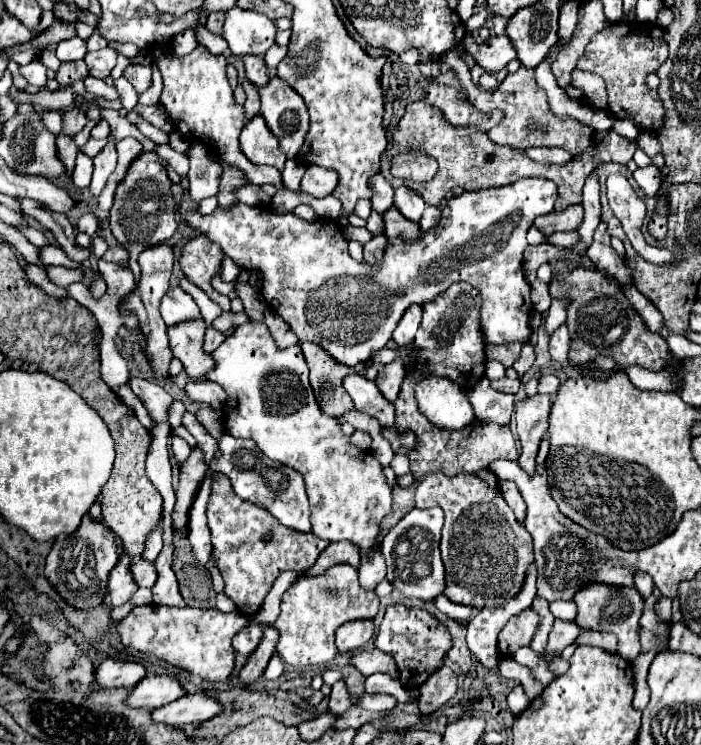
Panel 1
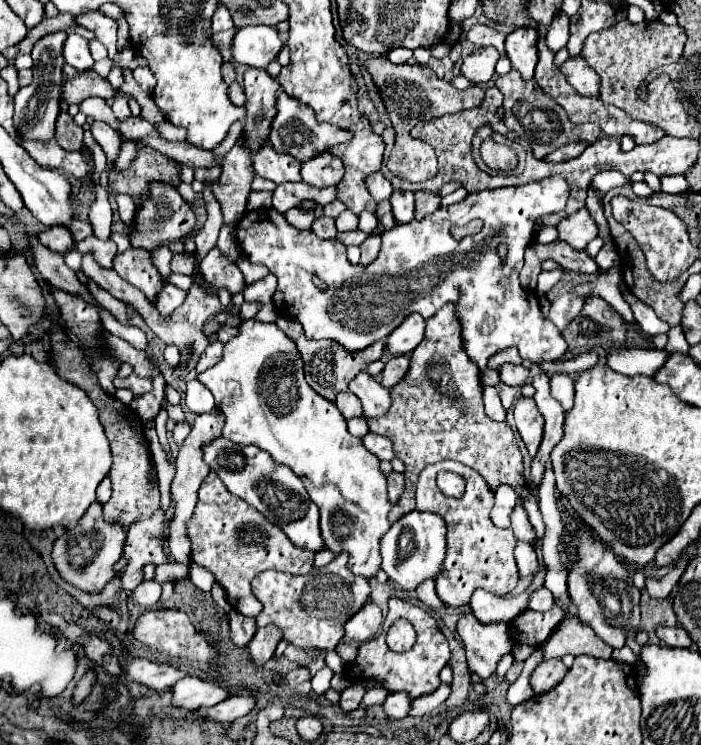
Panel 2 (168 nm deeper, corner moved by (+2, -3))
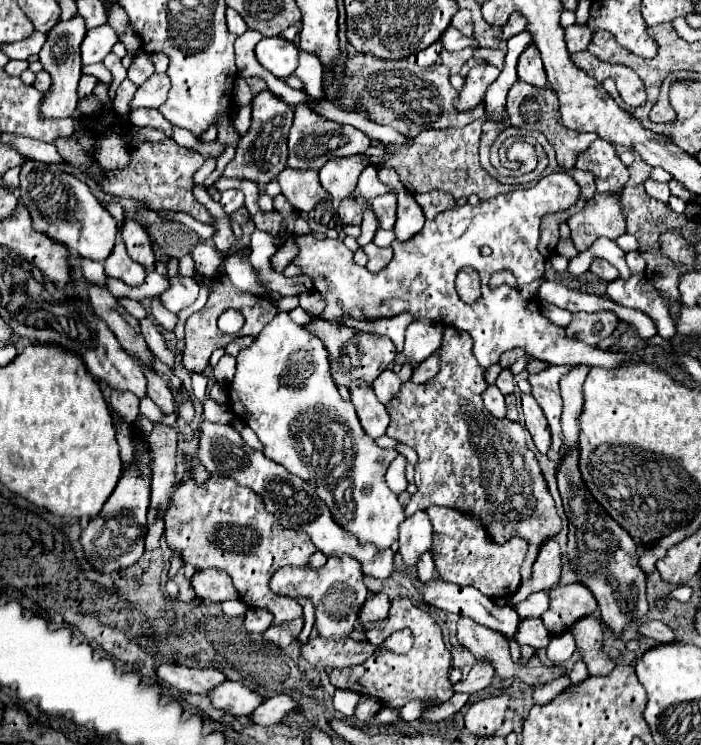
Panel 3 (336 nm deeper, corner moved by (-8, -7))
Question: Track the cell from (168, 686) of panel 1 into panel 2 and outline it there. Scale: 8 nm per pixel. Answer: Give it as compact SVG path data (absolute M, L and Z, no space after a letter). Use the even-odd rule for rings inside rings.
M186 676L184 680L178 680L170 688L170 694L172 694L172 706L180 708L182 712L192 712L200 706L214 706L230 696L226 688L204 682L194 676Z

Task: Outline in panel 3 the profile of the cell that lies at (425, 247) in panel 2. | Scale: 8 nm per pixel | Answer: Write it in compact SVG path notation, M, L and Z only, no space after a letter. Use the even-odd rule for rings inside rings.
M556 172L544 176L530 190L514 190L478 206L454 206L440 212L434 220L428 220L414 236L406 242L392 243L393 258L380 274L370 274L352 262L352 250L344 246L342 240L318 240L314 234L298 238L300 254L294 264L302 268L304 274L314 278L314 290L326 298L326 310L322 318L338 324L338 318L350 316L350 308L360 308L368 318L398 316L402 312L412 312L416 318L428 318L446 326L460 328L468 332L474 340L474 356L482 368L498 364L498 358L512 348L524 348L526 354L544 360L548 364L564 366L602 366L614 368L628 360L624 352L612 354L596 346L582 344L576 338L568 338L566 330L544 320L540 308L532 300L520 296L520 288L544 276L546 258L536 250L540 218L550 212L562 212L576 204L580 188L572 176L566 172ZM480 246L490 246L492 254L482 256ZM462 266L472 266L482 278L482 294L474 304L460 300L454 288L454 280ZM510 270L516 278L516 286L496 286L490 288L488 280L494 272Z

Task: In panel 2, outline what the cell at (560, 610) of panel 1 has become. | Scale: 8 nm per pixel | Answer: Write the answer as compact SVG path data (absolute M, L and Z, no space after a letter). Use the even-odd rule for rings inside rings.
M540 588L540 590L536 590L532 594L528 608L532 608L532 610L548 610L548 608L552 608L552 604L554 604L554 596L548 592L548 588Z

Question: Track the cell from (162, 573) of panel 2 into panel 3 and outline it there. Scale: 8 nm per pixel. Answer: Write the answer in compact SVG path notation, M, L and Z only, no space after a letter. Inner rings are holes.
M198 570L192 576L192 588L196 596L206 602L226 602L238 598L236 588L232 586L232 578L220 570Z

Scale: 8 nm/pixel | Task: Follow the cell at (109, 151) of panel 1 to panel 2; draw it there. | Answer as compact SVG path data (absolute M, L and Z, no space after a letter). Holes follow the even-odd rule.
M116 98L116 100L114 100L112 110L114 110L114 116L116 116L116 120L118 120L118 122L122 122L122 120L126 120L126 118L130 118L130 116L132 116L132 112L130 112L130 108L128 108L126 98Z

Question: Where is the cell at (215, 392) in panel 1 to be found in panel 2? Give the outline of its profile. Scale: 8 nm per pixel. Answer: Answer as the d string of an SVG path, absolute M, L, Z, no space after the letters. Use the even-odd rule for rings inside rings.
M190 380L186 384L186 398L184 404L190 412L194 414L204 414L204 412L212 412L216 408L214 404L214 396L208 388L204 388L204 384L200 384L198 380Z

